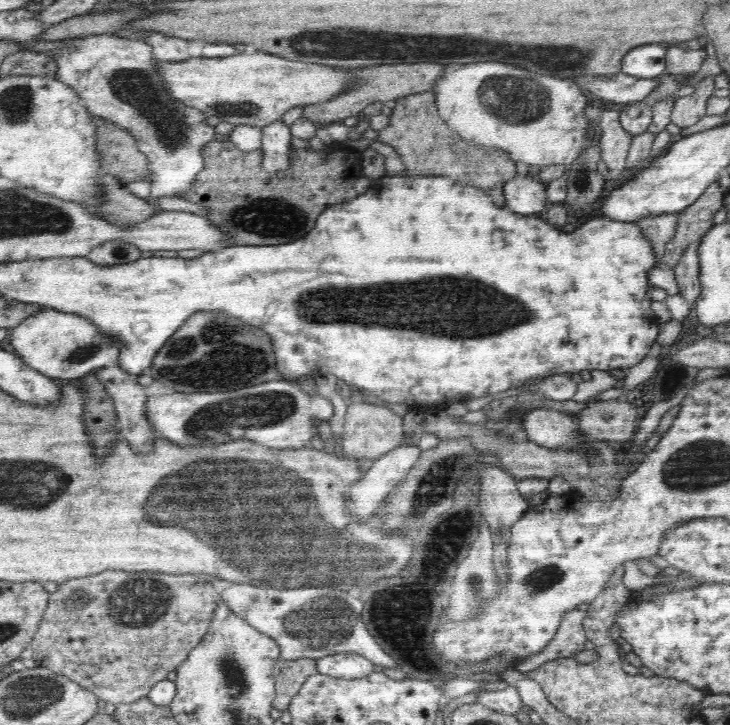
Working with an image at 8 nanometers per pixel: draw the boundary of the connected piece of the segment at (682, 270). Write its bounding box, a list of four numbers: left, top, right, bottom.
[673,238,702,313]

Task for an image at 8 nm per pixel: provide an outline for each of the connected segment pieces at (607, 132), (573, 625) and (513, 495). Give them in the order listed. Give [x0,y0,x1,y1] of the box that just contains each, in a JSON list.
[[598,110,633,180],[513,608,587,672],[478,466,530,546]]

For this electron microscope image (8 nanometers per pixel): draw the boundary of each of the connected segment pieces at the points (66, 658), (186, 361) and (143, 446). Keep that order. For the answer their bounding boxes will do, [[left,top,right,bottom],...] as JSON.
[[29,570,220,705],[143,311,282,392],[93,364,154,454]]

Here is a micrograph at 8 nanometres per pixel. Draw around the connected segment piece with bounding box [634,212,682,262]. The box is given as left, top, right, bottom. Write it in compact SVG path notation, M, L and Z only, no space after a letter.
M682 212L676 214L660 214L660 216L646 216L634 223L642 230L644 237L652 242L656 261L662 262L662 258L670 249L670 243L676 234L676 225Z

